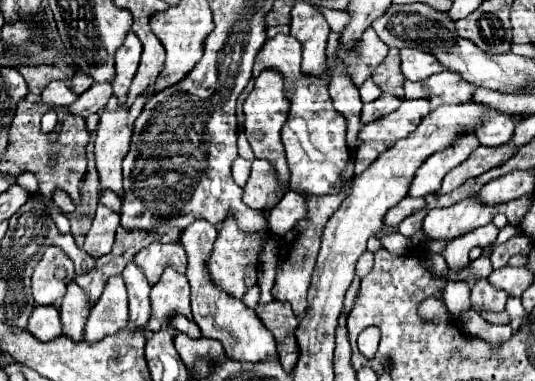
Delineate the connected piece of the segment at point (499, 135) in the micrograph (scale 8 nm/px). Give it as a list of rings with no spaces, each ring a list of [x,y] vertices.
[[[490,112],[484,116],[482,126],[474,132],[482,146],[502,146],[512,138],[516,120],[508,114]]]

